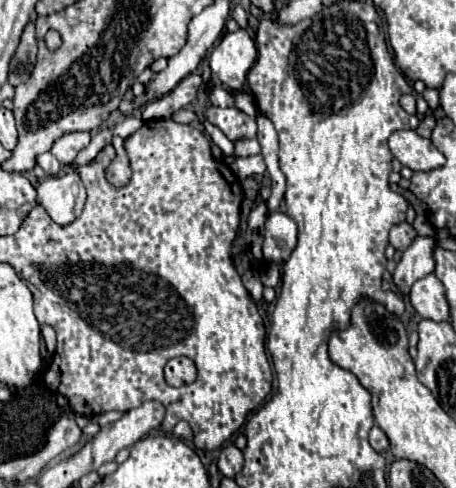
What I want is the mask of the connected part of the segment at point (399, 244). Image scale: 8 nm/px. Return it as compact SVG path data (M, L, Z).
M402 222L402 224L392 226L392 230L390 230L390 244L394 248L398 248L398 250L406 250L412 244L414 236L416 236L416 230L412 228L412 224Z

